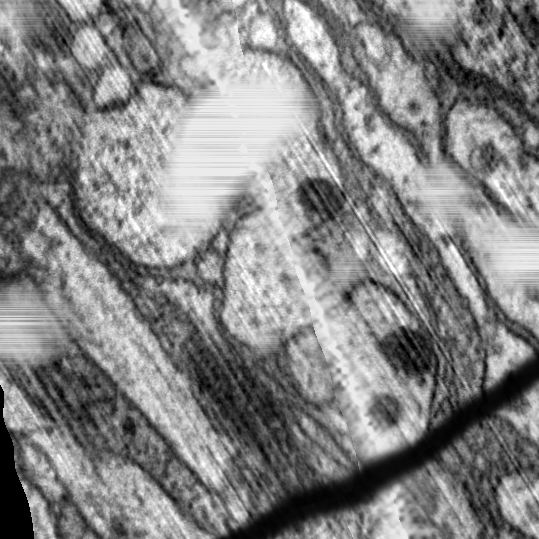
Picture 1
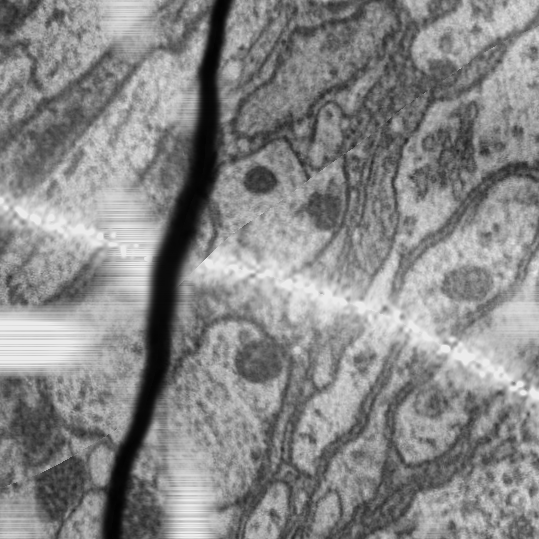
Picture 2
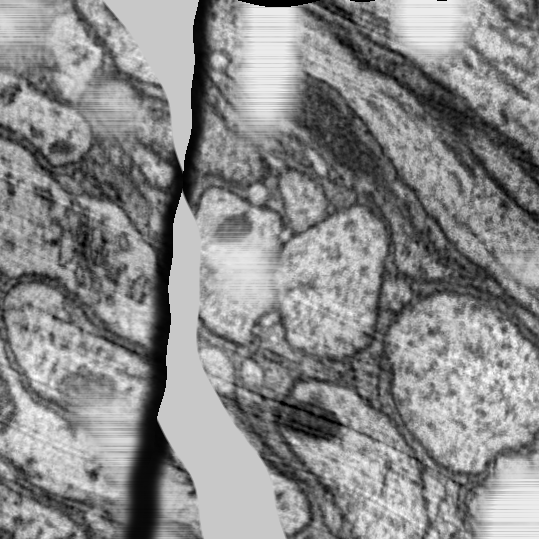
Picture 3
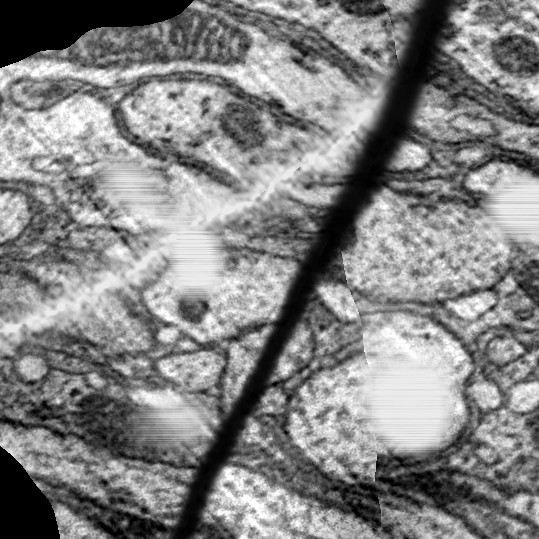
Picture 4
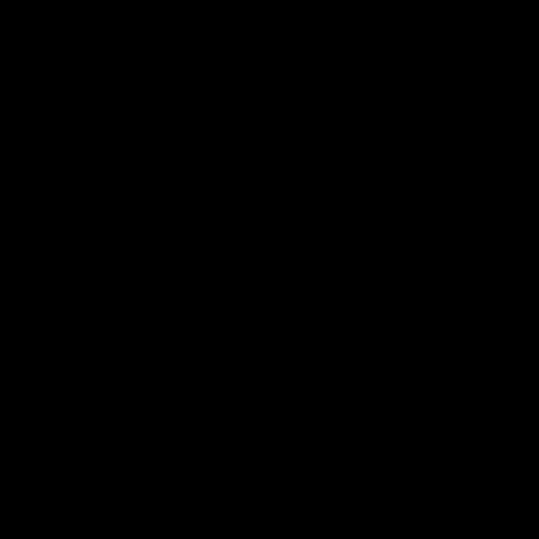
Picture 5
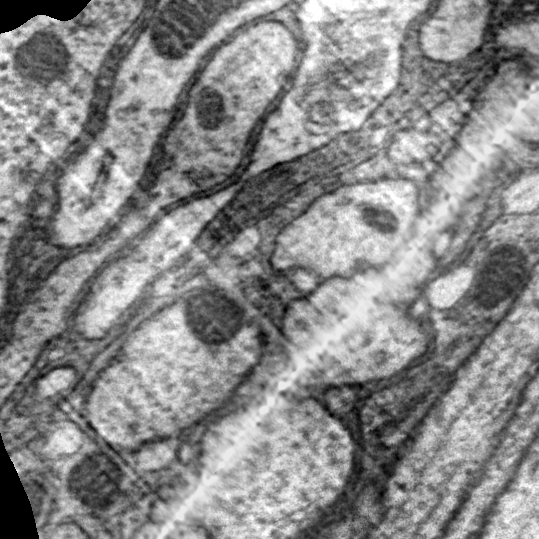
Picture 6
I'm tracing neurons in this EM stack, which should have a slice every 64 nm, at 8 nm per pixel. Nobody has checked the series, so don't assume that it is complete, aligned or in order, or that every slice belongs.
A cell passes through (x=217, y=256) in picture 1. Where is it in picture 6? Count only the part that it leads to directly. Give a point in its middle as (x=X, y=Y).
(x=339, y=400)

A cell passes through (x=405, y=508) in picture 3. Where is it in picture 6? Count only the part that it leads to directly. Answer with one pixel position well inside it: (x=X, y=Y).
(x=180, y=363)

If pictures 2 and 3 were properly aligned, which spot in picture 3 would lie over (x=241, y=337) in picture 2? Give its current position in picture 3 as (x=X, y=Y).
(x=325, y=401)

